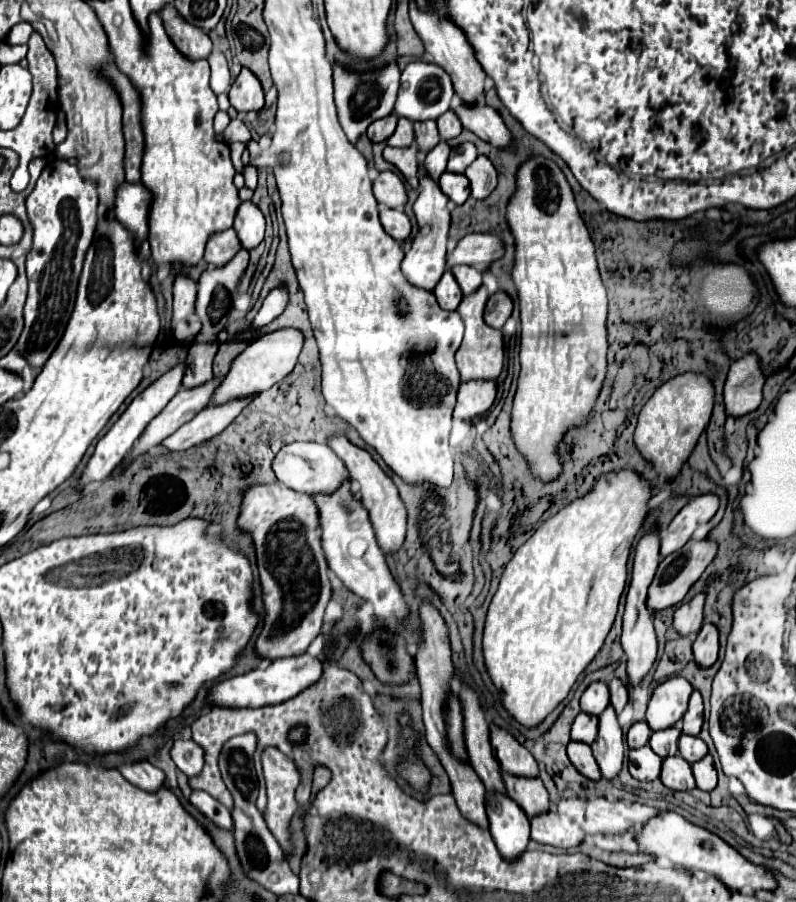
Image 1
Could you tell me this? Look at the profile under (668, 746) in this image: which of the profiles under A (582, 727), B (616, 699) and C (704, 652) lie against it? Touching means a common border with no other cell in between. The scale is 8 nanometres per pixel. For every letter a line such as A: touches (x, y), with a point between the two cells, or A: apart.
A: apart
B: apart
C: apart

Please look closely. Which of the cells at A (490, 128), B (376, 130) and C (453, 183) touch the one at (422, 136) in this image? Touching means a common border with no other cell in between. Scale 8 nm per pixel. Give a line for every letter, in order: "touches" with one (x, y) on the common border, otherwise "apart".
A: apart
B: apart
C: apart

